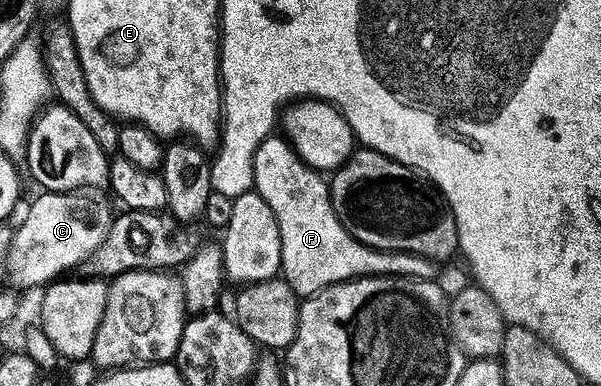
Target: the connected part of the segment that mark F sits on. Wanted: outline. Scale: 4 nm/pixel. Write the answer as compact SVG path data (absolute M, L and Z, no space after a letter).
M269 138L262 142L254 158L254 190L262 198L266 198L270 210L274 210L274 218L278 218L278 230L282 234L282 276L296 291L297 296L311 298L325 292L327 288L346 284L351 280L363 280L365 276L399 276L401 280L437 279L438 265L434 260L401 252L379 252L355 240L346 230L346 226L342 226L334 210L329 181L310 165L304 164L287 139L276 139Z

